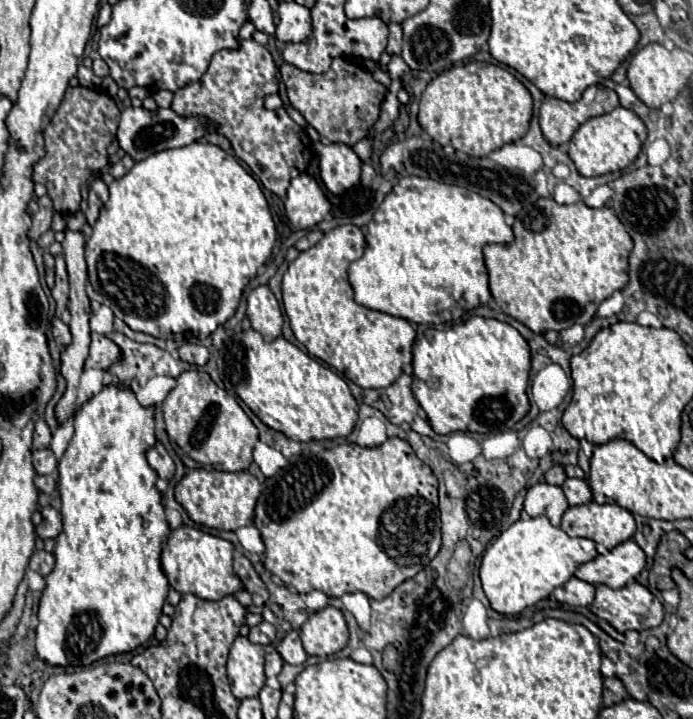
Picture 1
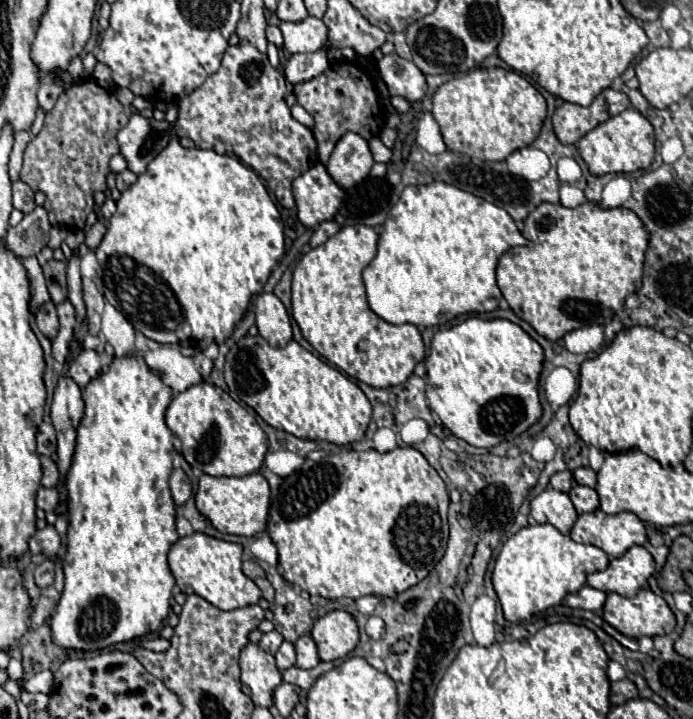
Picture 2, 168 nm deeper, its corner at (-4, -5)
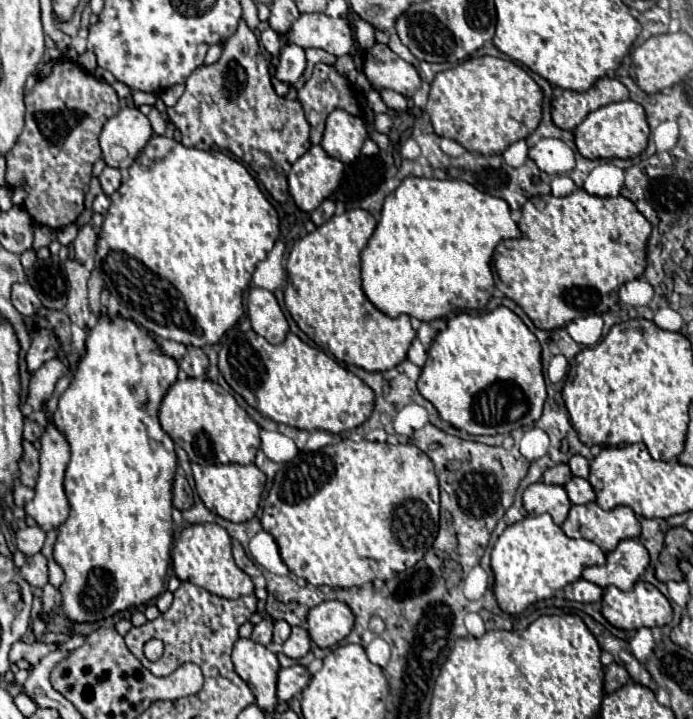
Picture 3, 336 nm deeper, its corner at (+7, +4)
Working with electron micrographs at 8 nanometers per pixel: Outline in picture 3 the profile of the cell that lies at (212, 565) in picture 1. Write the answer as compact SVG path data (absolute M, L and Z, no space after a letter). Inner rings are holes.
M193 524L181 530L181 534L175 538L171 560L179 580L193 582L195 586L215 596L241 598L241 596L253 594L253 582L243 570L237 568L231 554L231 538L227 530L221 528L219 524Z

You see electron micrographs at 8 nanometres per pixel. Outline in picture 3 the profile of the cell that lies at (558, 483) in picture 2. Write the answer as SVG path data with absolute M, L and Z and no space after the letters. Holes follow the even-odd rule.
M555 464L553 468L547 468L547 470L543 472L543 482L545 482L545 484L563 486L563 484L567 484L571 478L573 478L573 474L571 474L571 470L569 470L567 464Z

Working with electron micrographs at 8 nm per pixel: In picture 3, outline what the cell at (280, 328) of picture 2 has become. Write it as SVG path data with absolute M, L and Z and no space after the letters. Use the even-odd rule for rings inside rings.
M251 288L247 298L247 310L253 330L269 340L271 344L279 344L285 340L289 332L289 324L285 314L281 312L275 296L265 288Z

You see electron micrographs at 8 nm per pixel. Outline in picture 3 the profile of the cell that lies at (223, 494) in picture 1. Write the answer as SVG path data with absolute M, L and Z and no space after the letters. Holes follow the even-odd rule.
M209 464L209 466L193 466L193 478L195 478L195 490L203 504L217 516L229 520L229 522L247 522L255 516L259 502L261 502L261 492L265 486L265 474L255 466L241 466L241 464Z

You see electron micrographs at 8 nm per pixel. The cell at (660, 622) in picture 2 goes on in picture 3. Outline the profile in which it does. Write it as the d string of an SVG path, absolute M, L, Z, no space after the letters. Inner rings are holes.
M639 580L633 590L619 590L615 586L607 586L603 590L603 600L601 600L601 614L607 618L609 624L613 624L615 628L621 628L621 630L637 630L637 628L653 628L653 626L663 626L663 624L669 624L671 618L673 618L673 610L671 610L671 604L669 600L649 582L643 582Z

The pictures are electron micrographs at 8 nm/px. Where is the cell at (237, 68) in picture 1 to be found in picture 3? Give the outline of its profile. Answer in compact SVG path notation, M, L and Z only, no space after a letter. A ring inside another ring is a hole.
M245 20L239 22L233 36L225 42L221 58L215 64L199 66L187 78L183 96L173 108L167 108L167 116L183 134L181 142L185 146L201 150L217 146L229 150L255 170L273 200L289 200L287 174L291 162L311 148L309 122L299 100L287 100L275 94L269 62L261 54L259 40Z

